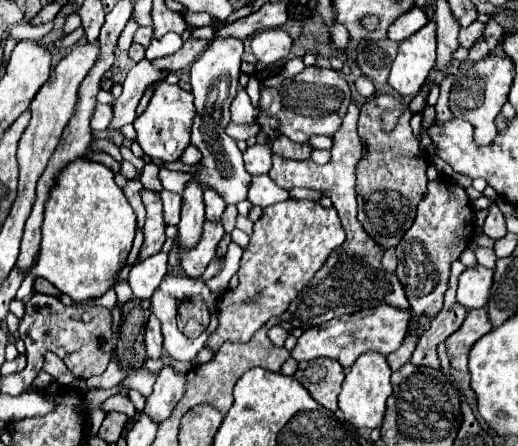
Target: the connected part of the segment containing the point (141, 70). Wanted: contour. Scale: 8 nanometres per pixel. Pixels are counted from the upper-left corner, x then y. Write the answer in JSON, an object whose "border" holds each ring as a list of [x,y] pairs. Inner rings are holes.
{"border":[[[144,58],[128,72],[126,76],[126,82],[122,84],[122,93],[118,100],[114,102],[114,118],[108,126],[108,130],[112,132],[110,140],[116,144],[116,146],[122,146],[122,126],[124,124],[132,124],[137,118],[136,108],[144,94],[146,87],[158,80],[164,81],[164,76],[161,71],[155,69],[152,66],[152,62]],[[118,108],[118,112],[116,112]]]}

